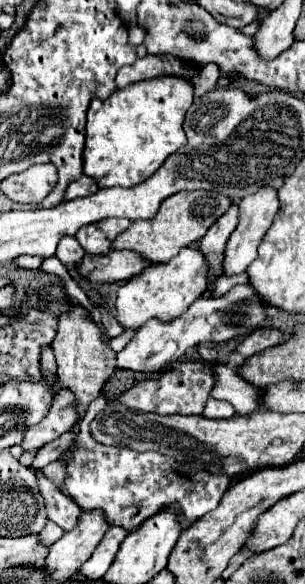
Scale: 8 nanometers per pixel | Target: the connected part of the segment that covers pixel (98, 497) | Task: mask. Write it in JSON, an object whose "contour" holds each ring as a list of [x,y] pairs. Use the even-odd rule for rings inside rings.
{"contour":[[[100,395],[89,405],[80,422],[78,441],[70,451],[64,451],[66,479],[64,487],[68,495],[80,505],[80,509],[102,509],[110,525],[120,525],[128,531],[136,529],[144,519],[152,517],[156,511],[178,503],[184,519],[184,527],[190,527],[196,519],[218,507],[224,491],[230,485],[226,475],[204,475],[204,471],[188,471],[188,467],[176,467],[172,459],[144,451],[138,453],[126,447],[108,447],[98,443],[90,433],[90,423],[106,407],[107,401]]]}

